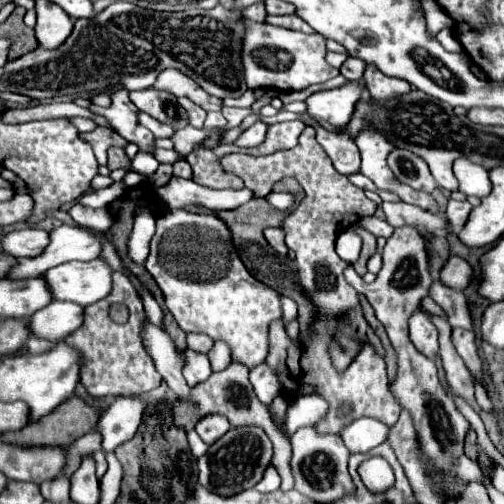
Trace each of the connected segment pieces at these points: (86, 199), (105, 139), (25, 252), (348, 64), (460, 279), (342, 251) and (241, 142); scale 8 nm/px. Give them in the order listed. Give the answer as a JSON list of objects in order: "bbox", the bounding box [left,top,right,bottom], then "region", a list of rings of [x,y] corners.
[{"bbox":[79,180,127,208],"region":[[[119,180],[119,182],[115,182],[113,186],[105,188],[105,190],[93,190],[89,194],[83,194],[79,198],[79,202],[83,206],[89,206],[89,208],[107,208],[109,202],[113,202],[113,200],[125,196],[125,194],[127,194],[127,186],[123,184],[123,180]]]},{"bbox":[81,128,129,166],"region":[[[97,128],[95,132],[89,132],[89,134],[81,134],[83,138],[89,140],[89,144],[93,146],[95,154],[97,154],[97,160],[101,166],[107,164],[107,150],[111,146],[119,146],[119,148],[125,148],[129,142],[125,138],[121,138],[115,130],[107,130],[107,128]]]},{"bbox":[3,228,49,258],"region":[[[21,228],[3,236],[3,250],[17,258],[35,258],[49,244],[49,234],[41,228]]]},{"bbox":[341,58,367,80],"region":[[[347,58],[341,66],[341,74],[347,78],[347,80],[361,80],[363,78],[363,72],[365,72],[367,64],[357,60],[357,58]]]},{"bbox":[439,256,473,290],"region":[[[451,256],[447,260],[447,264],[443,266],[443,270],[439,272],[439,278],[447,286],[453,286],[457,290],[465,290],[469,286],[469,282],[473,280],[473,268],[467,260],[463,260],[459,256]]]},{"bbox":[335,228,361,262],"region":[[[349,228],[349,230],[343,230],[337,236],[335,242],[335,250],[343,260],[347,260],[347,262],[357,262],[357,258],[359,258],[359,252],[361,252],[361,236],[353,230],[353,228]]]},{"bbox":[237,122,267,148],"region":[[[255,122],[247,132],[243,132],[237,138],[237,146],[241,148],[249,148],[249,146],[259,146],[265,140],[265,132],[267,132],[267,124],[265,122]]]}]

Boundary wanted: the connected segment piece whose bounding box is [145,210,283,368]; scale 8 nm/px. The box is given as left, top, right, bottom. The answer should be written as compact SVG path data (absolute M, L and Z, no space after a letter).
M163 210L163 212L157 216L157 232L155 232L153 240L151 240L151 252L149 252L149 258L147 258L147 260L149 260L149 264L145 262L145 266L149 266L149 268L147 268L149 274L155 278L157 286L161 288L163 298L165 298L165 304L167 304L169 312L173 314L175 322L179 324L179 328L181 328L183 332L201 332L201 334L211 336L213 340L223 340L223 342L227 342L227 344L231 346L233 360L241 360L241 364L245 364L247 368L255 368L255 366L259 366L259 364L265 362L265 358L267 358L267 354L269 354L269 324L271 324L273 320L283 318L281 294L279 294L277 290L265 286L263 282L259 282L257 278L253 278L253 276L247 272L247 268L243 266L243 262L241 262L241 258L239 258L239 254L237 254L237 250L235 250L235 246L233 246L233 242L231 242L231 230L229 230L229 226L227 226L225 222L221 222L221 220L219 220L217 216L213 216L213 214L195 214L195 212L187 212L187 210Z

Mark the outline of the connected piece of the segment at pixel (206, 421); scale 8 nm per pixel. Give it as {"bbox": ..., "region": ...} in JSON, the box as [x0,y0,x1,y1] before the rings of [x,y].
{"bbox":[195,414,229,444],"region":[[[211,414],[209,418],[201,418],[199,424],[195,426],[195,432],[199,434],[199,438],[205,442],[205,444],[213,444],[217,442],[227,430],[229,430],[229,420],[225,416],[219,416],[219,414]]]}

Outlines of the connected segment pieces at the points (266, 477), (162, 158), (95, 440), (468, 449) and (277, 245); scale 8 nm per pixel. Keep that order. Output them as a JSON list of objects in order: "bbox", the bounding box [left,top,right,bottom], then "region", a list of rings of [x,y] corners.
[{"bbox":[255,464,281,492],"region":[[[271,464],[271,466],[265,470],[265,474],[263,474],[263,480],[255,486],[255,490],[259,490],[259,492],[275,492],[275,490],[279,488],[279,484],[281,484],[281,478],[279,478],[275,466]]]},{"bbox":[89,92,179,164],"region":[[[115,92],[115,94],[111,96],[111,100],[113,100],[111,106],[105,108],[105,110],[94,110],[104,109],[94,104],[91,104],[89,109],[91,112],[97,112],[97,114],[105,116],[107,122],[109,122],[121,136],[125,136],[129,142],[137,144],[141,152],[153,154],[161,164],[175,162],[175,160],[179,158],[177,152],[155,148],[155,136],[153,136],[147,128],[139,126],[139,122],[137,122],[137,112],[139,112],[139,110],[133,106],[133,102],[129,100],[127,92]]]},{"bbox":[65,430,101,478],"region":[[[93,430],[93,432],[89,432],[89,434],[85,434],[85,436],[81,436],[75,444],[71,444],[71,448],[69,448],[69,452],[71,454],[67,454],[69,458],[69,466],[65,468],[65,476],[69,478],[77,468],[79,468],[79,464],[81,464],[81,456],[85,456],[85,454],[93,454],[93,452],[99,452],[101,450],[101,434],[97,432],[97,430]]]},{"bbox":[465,428,477,460],"region":[[[469,428],[467,436],[465,436],[465,454],[475,460],[477,458],[477,434],[473,428]]]},{"bbox":[265,228,288,255],"region":[[[265,228],[265,240],[267,240],[278,253],[287,255],[288,248],[283,238],[285,238],[285,234],[283,234],[281,228]]]}]

